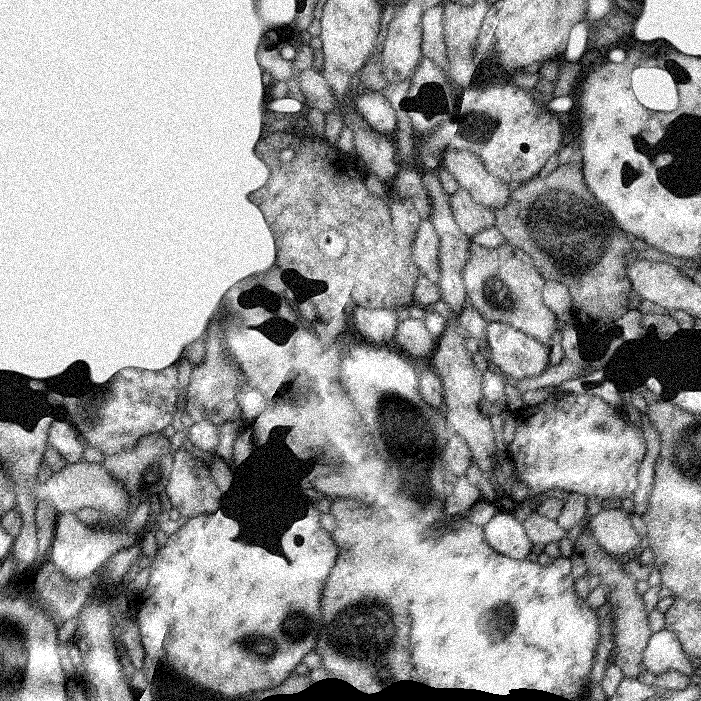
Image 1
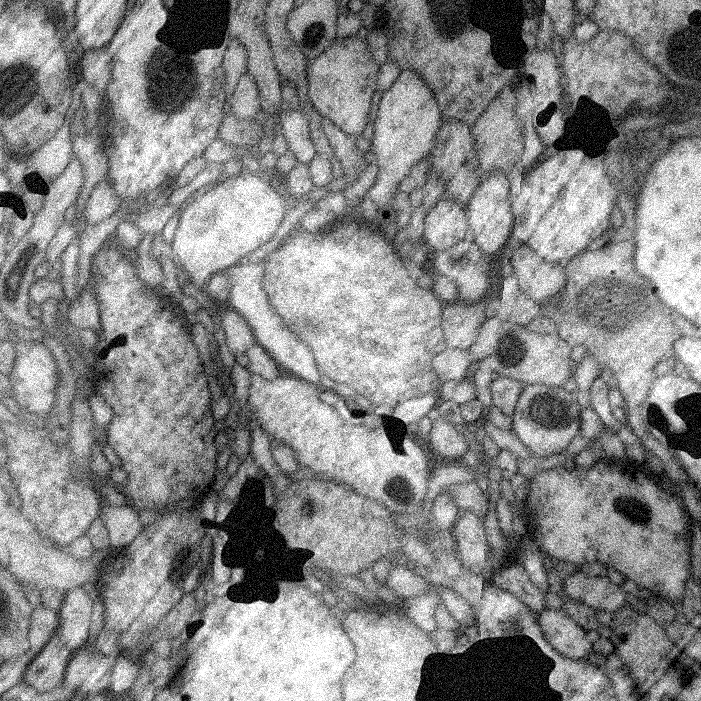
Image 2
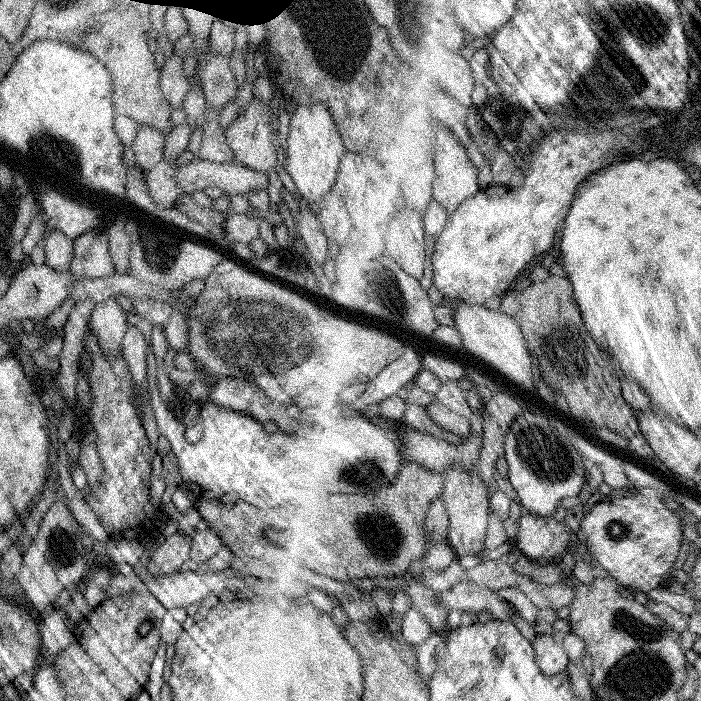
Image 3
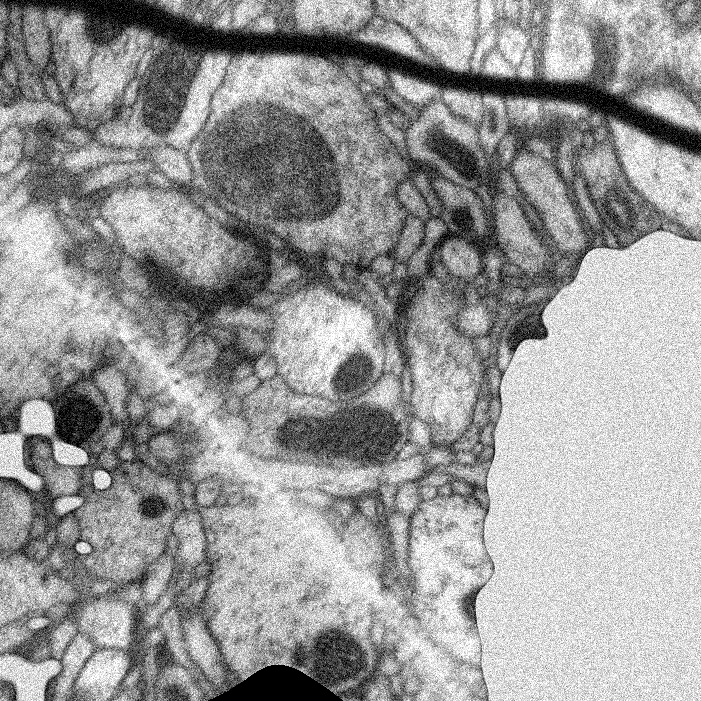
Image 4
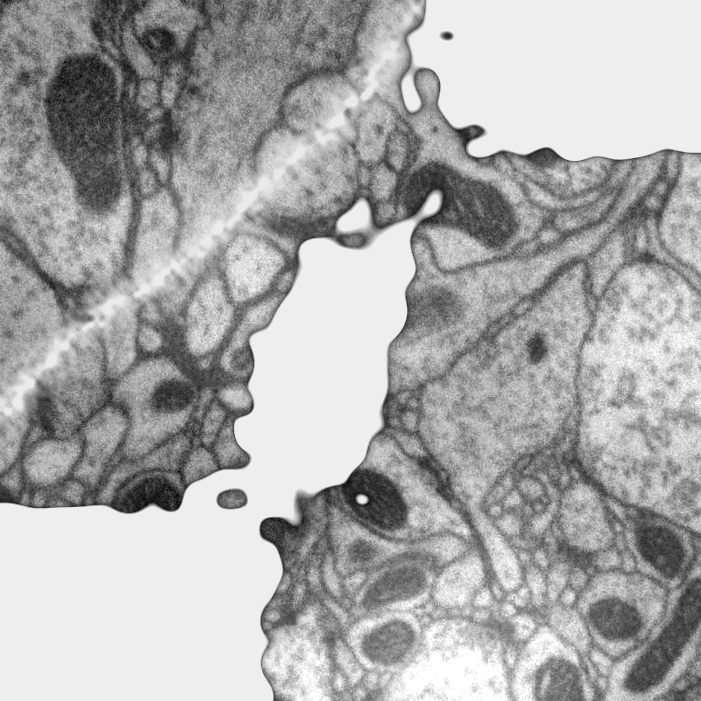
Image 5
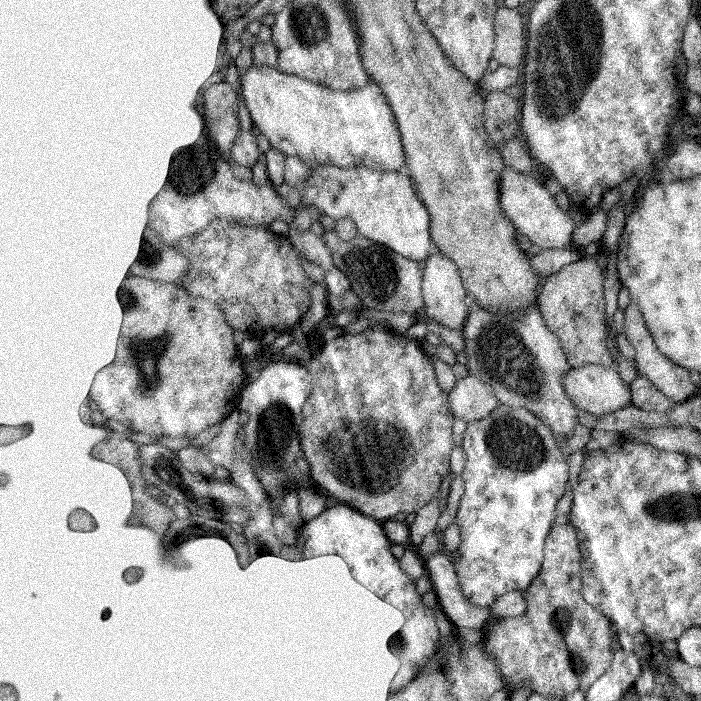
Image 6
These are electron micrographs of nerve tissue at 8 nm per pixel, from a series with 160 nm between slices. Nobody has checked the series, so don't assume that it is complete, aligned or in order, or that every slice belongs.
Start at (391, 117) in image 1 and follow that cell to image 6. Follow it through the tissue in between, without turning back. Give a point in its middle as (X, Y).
(383, 203)

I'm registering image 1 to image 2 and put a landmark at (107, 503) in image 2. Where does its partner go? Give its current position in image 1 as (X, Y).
(59, 427)

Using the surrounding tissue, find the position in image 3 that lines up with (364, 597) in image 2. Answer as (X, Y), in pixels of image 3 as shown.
(363, 598)

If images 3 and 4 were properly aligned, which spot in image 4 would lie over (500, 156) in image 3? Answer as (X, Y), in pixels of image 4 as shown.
(536, 57)

